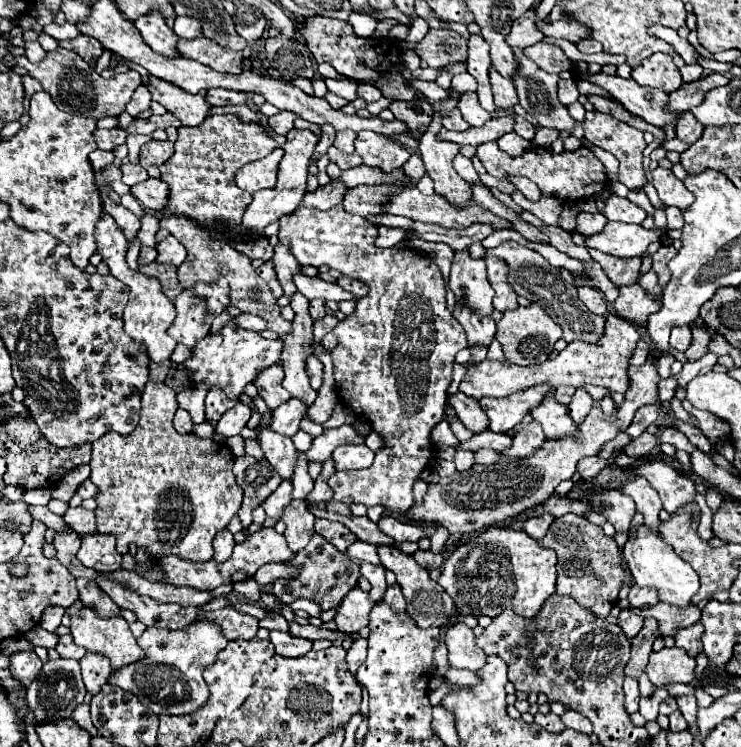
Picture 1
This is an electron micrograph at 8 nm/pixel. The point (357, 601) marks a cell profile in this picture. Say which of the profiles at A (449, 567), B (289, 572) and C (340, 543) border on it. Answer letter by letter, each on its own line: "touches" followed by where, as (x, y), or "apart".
A: apart
B: apart
C: apart

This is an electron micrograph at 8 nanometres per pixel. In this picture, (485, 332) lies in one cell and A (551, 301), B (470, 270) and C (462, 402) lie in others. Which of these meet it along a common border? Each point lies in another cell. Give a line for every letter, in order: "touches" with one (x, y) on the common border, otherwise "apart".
A: apart
B: touches (473, 308)
C: apart

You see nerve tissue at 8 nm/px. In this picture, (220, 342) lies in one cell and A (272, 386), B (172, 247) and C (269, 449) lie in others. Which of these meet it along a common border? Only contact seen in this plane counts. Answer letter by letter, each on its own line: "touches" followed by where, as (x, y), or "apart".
A: touches (265, 368)
B: apart
C: apart

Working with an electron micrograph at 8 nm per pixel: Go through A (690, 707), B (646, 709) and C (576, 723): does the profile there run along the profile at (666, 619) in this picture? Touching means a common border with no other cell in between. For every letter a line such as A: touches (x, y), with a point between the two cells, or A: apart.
A: apart
B: apart
C: apart

